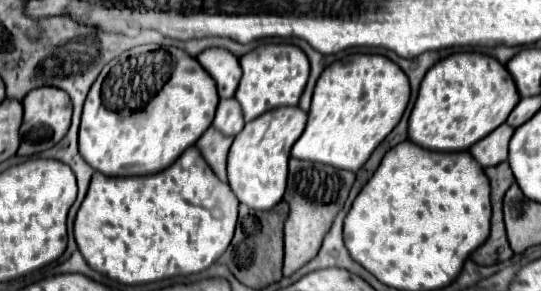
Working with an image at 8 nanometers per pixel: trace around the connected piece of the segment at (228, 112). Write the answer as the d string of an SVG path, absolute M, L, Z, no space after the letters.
M234 98L220 100L212 126L216 130L220 130L222 134L232 136L232 138L236 134L240 134L242 128L244 128L244 118L242 118L242 112L240 112L240 104L236 104Z

